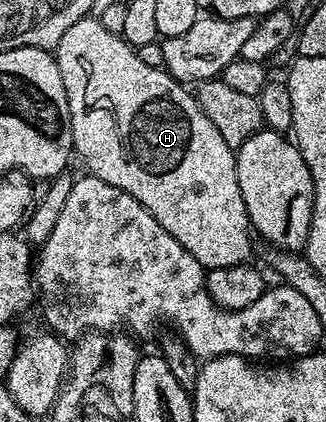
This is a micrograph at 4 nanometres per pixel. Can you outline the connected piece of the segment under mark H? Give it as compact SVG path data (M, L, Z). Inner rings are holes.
M98 17L76 21L72 29L65 31L58 38L56 58L68 97L74 150L77 158L86 162L85 170L136 197L202 267L243 266L254 243L250 240L248 209L240 193L238 156L235 148L220 137L216 125L208 121L197 98L165 69L140 61L137 50L121 35L108 33Z

